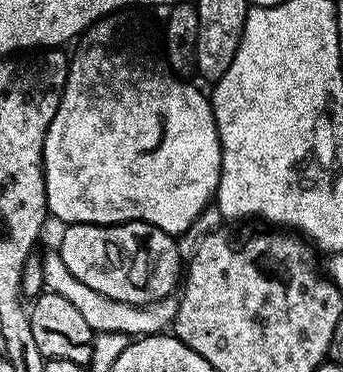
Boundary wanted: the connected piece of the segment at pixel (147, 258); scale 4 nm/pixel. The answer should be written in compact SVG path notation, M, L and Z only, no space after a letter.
M133 220L127 224L72 224L65 231L58 244L61 267L91 290L129 304L151 304L175 291L180 280L178 241L164 230Z

